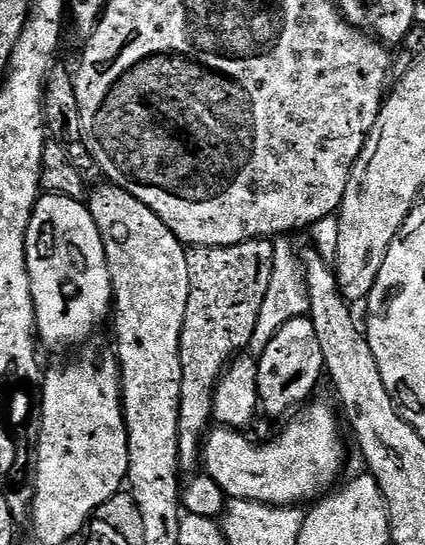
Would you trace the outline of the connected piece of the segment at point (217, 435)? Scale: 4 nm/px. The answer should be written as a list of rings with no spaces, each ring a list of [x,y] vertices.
[[[322,402],[312,405],[307,405],[298,415],[303,414],[275,442],[262,442],[259,446],[249,442],[241,429],[211,429],[204,443],[204,473],[220,484],[230,500],[293,507],[302,504],[298,502],[313,503],[341,476],[346,446],[333,408]]]

